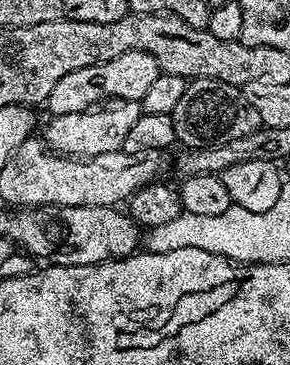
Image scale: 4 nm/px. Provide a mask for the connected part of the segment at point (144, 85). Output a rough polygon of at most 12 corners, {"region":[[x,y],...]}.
{"region":[[149,52],[61,76],[46,105],[56,115],[103,97],[139,102],[160,73]]}

